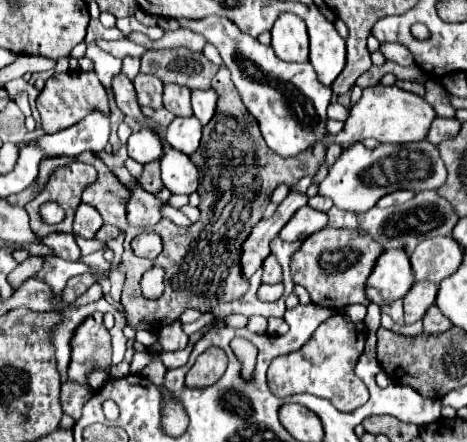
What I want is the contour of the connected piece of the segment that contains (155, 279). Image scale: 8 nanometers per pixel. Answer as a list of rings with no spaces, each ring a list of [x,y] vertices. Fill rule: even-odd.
[[[150,268],[144,272],[142,280],[140,280],[140,286],[142,286],[142,294],[150,300],[156,300],[164,294],[164,268]]]

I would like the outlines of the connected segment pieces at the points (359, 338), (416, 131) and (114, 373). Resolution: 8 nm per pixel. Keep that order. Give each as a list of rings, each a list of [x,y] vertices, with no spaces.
[[[334,314],[324,320],[312,338],[298,350],[286,356],[280,356],[268,368],[268,386],[272,394],[286,398],[298,392],[308,392],[320,398],[330,400],[338,410],[352,412],[366,404],[368,388],[360,378],[354,376],[354,364],[364,352],[366,344],[366,326],[364,322],[352,322],[346,314]]]
[[[376,84],[362,90],[360,100],[350,108],[344,128],[338,134],[326,134],[320,142],[325,147],[329,147],[330,144],[342,146],[342,144],[362,142],[364,138],[376,138],[382,144],[408,144],[408,142],[424,140],[432,120],[434,120],[434,110],[424,98],[400,90],[398,86]]]
[[[130,346],[127,348],[125,352],[124,360],[116,366],[112,366],[110,368],[110,376],[112,378],[122,378],[127,376],[130,373],[130,363],[133,359],[133,355],[135,354],[134,349]]]

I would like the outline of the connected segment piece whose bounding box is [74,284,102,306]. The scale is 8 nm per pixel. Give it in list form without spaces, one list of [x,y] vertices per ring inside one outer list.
[[[92,286],[92,288],[88,288],[88,292],[84,292],[74,304],[76,306],[80,306],[80,304],[88,304],[88,302],[96,302],[98,298],[102,298],[102,290],[100,290],[100,286]]]

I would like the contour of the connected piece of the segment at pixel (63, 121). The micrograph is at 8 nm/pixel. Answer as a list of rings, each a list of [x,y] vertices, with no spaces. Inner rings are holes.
[[[66,70],[60,74],[56,72],[52,78],[46,80],[46,86],[40,92],[36,104],[42,118],[42,128],[48,134],[54,134],[78,124],[82,118],[86,118],[94,110],[100,110],[104,116],[110,116],[108,94],[104,86],[100,84],[96,72],[84,72],[84,70]]]

